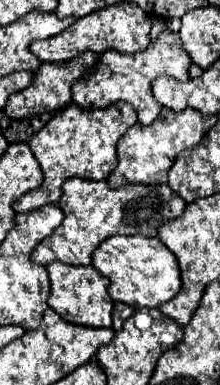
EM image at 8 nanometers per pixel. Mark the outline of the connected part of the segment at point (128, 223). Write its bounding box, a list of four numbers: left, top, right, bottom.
[31,179,185,265]

